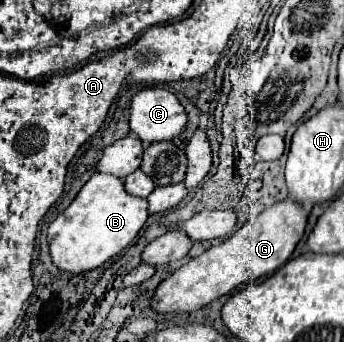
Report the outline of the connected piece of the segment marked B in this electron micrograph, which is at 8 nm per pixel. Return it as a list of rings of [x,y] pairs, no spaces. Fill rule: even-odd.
[[[95,173],[77,193],[73,203],[49,225],[49,247],[53,263],[69,273],[83,273],[101,267],[137,237],[149,217],[147,207],[149,205],[145,199],[133,197],[125,191],[123,179]]]

